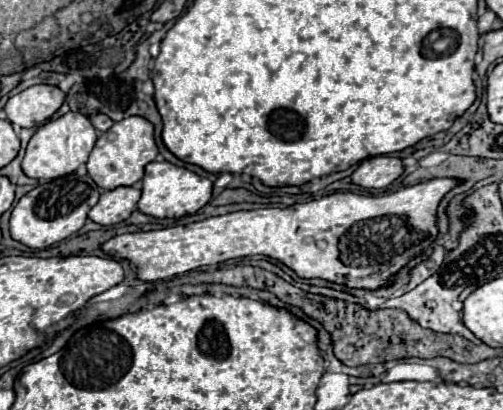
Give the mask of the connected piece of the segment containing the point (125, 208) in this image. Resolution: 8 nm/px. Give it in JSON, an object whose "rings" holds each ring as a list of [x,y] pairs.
{"rings":[[[118,187],[104,191],[100,195],[100,201],[90,209],[88,217],[102,227],[118,225],[130,217],[130,213],[136,209],[138,199],[140,191],[136,187]]]}

